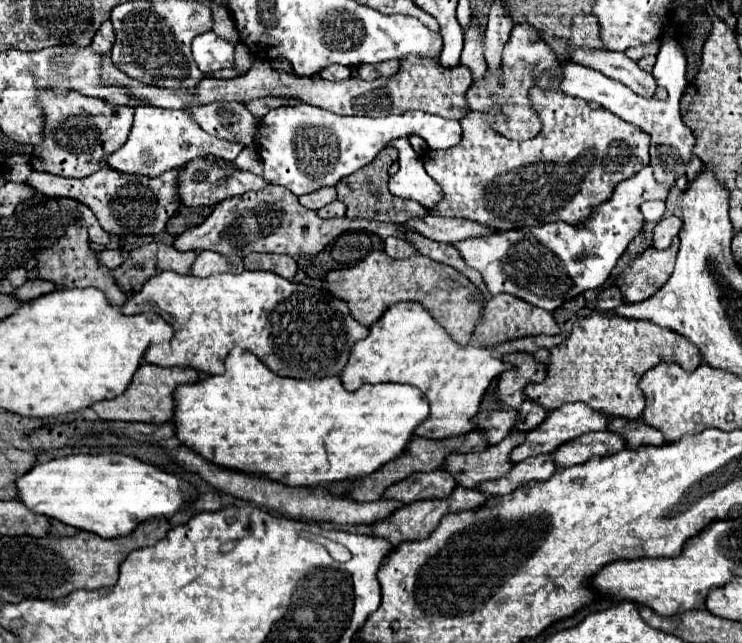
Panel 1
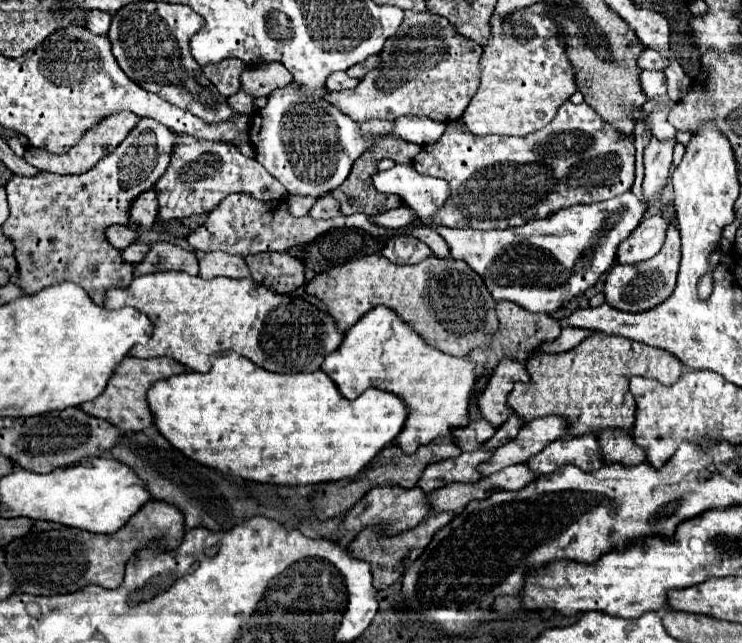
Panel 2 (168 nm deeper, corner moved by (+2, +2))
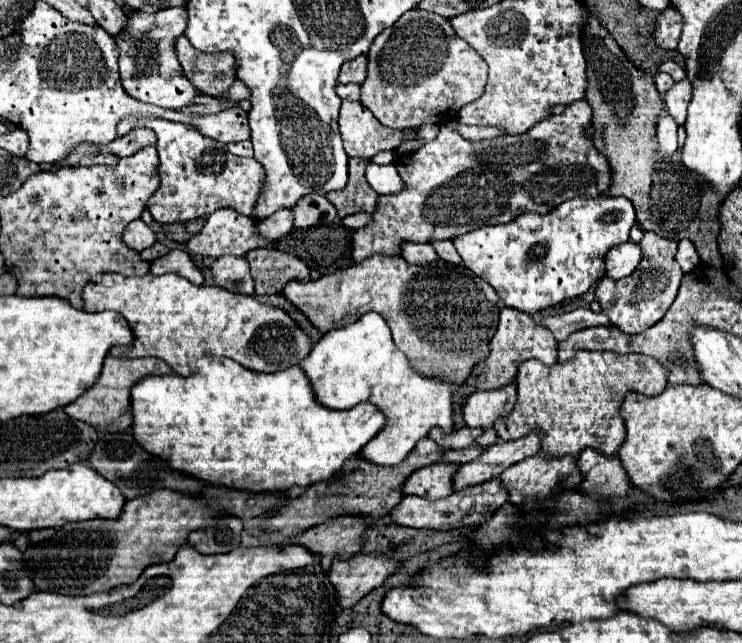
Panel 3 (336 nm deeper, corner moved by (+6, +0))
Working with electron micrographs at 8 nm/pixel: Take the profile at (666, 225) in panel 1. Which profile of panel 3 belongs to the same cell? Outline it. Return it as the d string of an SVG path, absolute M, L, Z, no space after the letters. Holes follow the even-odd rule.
M627 240L619 246L613 246L613 250L609 250L609 254L605 256L607 276L611 276L611 278L629 276L637 268L641 258L643 258L643 248L637 242Z

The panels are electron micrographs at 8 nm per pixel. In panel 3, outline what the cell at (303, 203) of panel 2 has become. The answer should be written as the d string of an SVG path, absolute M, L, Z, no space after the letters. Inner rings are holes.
M281 208L273 216L261 220L261 234L265 234L265 238L279 240L291 230L293 230L293 210L291 208Z

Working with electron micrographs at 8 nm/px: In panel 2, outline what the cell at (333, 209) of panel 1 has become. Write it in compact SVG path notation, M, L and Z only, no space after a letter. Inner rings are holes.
M327 194L327 196L321 196L317 202L315 202L315 206L309 210L309 216L311 218L335 218L335 216L339 216L341 212L339 212L339 204L337 204L337 200L331 196L331 194Z

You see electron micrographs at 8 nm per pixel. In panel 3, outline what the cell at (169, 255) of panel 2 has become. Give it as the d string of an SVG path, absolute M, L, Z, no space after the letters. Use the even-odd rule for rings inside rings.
M171 250L169 254L153 260L151 262L151 272L155 276L171 272L171 274L179 274L179 276L187 278L193 284L203 284L201 270L193 264L193 260L189 258L189 254L183 252L183 250Z

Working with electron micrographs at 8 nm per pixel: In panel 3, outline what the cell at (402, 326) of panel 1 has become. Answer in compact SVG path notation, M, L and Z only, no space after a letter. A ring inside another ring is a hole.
M377 312L363 314L355 324L339 328L339 330L329 330L327 334L323 334L323 338L313 346L309 358L301 362L301 368L309 376L315 396L323 406L333 410L335 408L347 410L363 400L369 400L385 414L387 418L385 430L377 434L377 438L369 446L365 446L365 450L361 450L361 456L369 458L371 462L387 464L387 466L403 462L407 454L415 448L415 444L421 438L429 436L431 428L435 426L443 428L445 432L453 432L453 390L455 390L453 382L445 378L435 378L435 376L431 378L417 372L417 368L411 366L409 358L395 346L389 326L385 324L381 316L377 316Z

